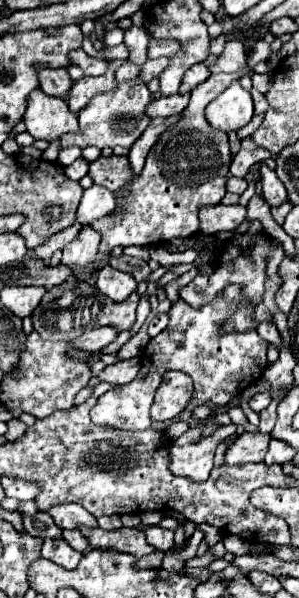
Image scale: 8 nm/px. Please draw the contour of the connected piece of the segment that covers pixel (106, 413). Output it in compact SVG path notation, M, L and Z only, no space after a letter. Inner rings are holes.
M230 284L216 296L212 302L200 306L194 310L184 300L178 300L168 310L168 326L148 342L146 350L142 352L142 368L138 376L124 386L116 386L102 394L92 408L90 416L92 422L98 426L110 426L118 430L166 430L174 419L167 420L164 424L152 424L150 406L154 402L156 388L160 386L160 380L164 372L168 370L180 370L186 372L194 380L194 396L188 404L188 408L179 414L176 420L188 422L190 428L196 428L200 420L192 416L192 410L196 406L202 406L206 402L212 402L216 406L226 406L234 396L240 396L242 390L258 382L266 368L266 348L268 342L258 336L254 328L246 332L226 332L222 334L222 324L226 324L232 314L244 304L242 288L238 284Z

